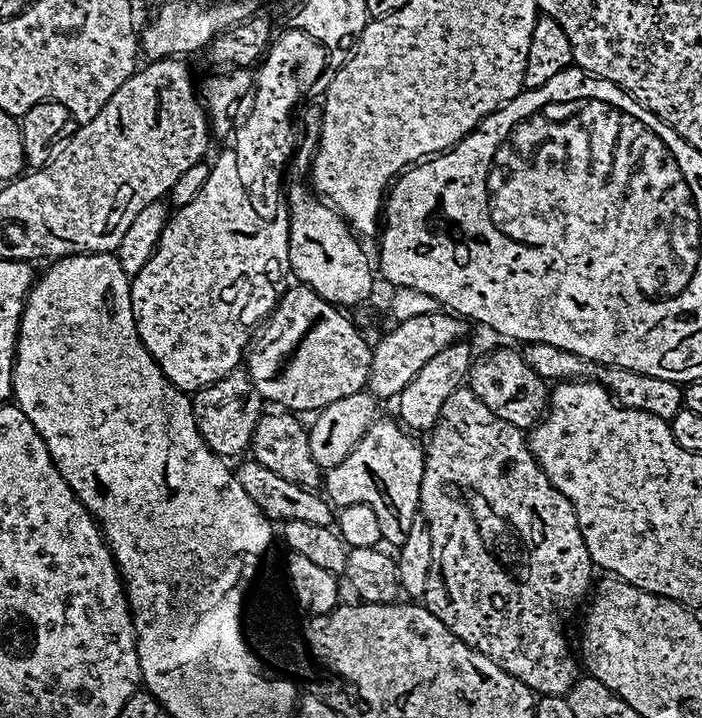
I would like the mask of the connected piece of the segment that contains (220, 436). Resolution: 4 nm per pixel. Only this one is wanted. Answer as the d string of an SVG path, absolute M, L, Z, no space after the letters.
M237 370L232 375L201 388L191 397L191 402L198 430L212 452L225 458L233 458L239 452L249 451L254 428L258 426L266 404L261 400L252 379L243 371Z

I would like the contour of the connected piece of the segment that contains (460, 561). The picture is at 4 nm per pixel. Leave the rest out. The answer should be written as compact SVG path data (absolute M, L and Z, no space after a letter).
M467 386L454 390L454 394L447 398L435 427L431 429L430 436L432 441L427 441L426 444L419 511L430 526L434 554L430 566L430 582L422 597L423 603L455 636L462 638L462 642L489 656L498 666L502 666L502 670L506 670L511 676L522 681L526 687L531 688L533 693L540 696L564 696L572 691L572 686L578 679L576 673L578 660L573 649L572 652L568 649L568 636L564 633L564 620L560 617L560 611L563 608L574 607L584 595L585 597L589 595L588 587L592 584L592 572L594 573L592 559L586 550L582 530L578 526L575 504L569 502L554 487L550 478L546 478L539 462L532 457L532 449L528 447L525 433L510 422L498 418L498 414L494 414L494 410L490 410L490 406L482 403Z

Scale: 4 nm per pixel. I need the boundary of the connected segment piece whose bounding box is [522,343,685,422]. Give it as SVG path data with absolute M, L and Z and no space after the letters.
M525 343L522 348L524 360L546 382L563 382L577 378L587 378L604 385L624 408L633 408L654 414L658 418L672 421L679 416L685 407L685 389L681 385L670 382L666 378L654 378L650 374L635 372L629 368L618 368L606 364L598 364L594 360L583 360L570 350L562 350L549 344Z

